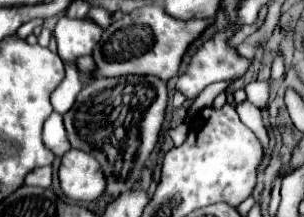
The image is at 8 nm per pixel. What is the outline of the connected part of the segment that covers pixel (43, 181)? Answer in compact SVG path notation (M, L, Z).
M41 166L41 168L37 168L37 170L33 170L33 172L27 174L25 184L27 184L27 186L49 188L49 186L51 186L51 180L53 180L51 176L53 176L53 168L51 168L51 166Z

